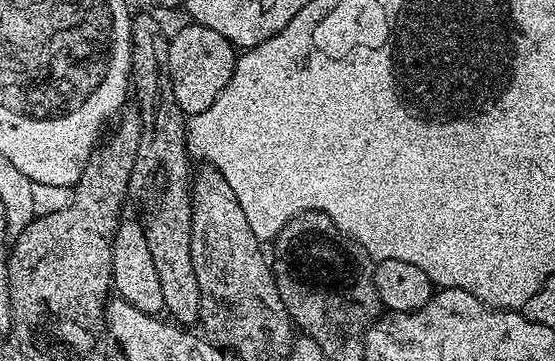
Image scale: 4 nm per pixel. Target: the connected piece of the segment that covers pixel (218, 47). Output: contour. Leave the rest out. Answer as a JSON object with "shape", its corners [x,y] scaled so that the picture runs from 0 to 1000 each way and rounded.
{"shape":[[[337,61],[315,102],[306,102],[297,186],[305,194],[312,271],[319,271],[319,294],[326,294],[332,316],[348,324],[384,294],[420,205],[425,163],[423,125],[398,105],[391,83],[377,83],[377,72]]]}

